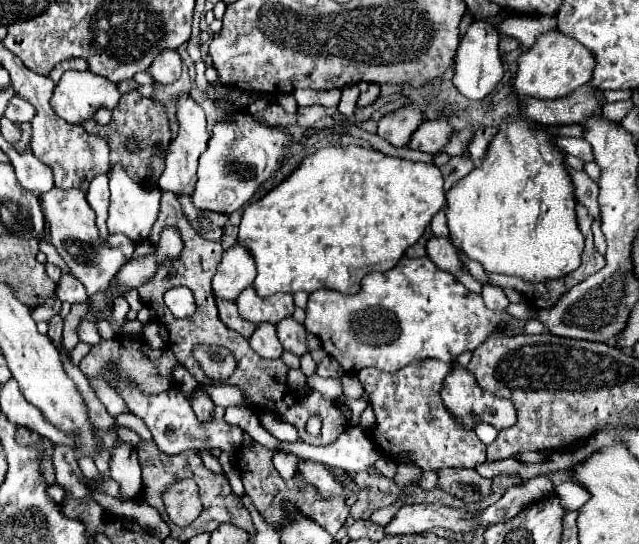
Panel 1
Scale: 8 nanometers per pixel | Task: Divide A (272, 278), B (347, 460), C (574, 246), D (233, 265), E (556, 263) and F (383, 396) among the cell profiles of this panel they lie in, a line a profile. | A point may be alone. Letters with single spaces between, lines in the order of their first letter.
A
B
C E
D
F

